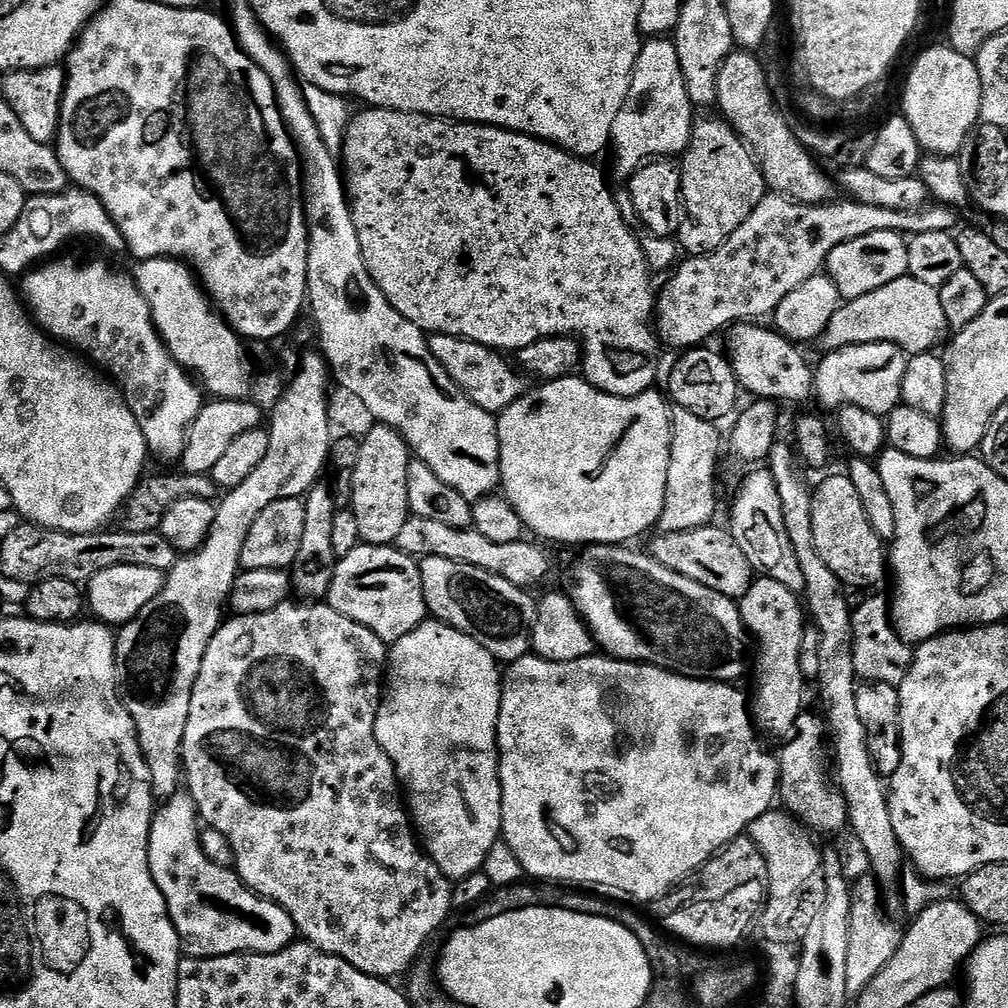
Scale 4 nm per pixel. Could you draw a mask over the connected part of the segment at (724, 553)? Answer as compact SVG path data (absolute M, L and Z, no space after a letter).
M709 526L695 528L689 532L665 532L653 535L650 555L659 564L666 566L666 570L674 570L674 574L694 578L694 582L702 582L702 586L739 601L752 585L754 573L746 554L738 550L738 542L734 542L731 531L727 527L716 527Z

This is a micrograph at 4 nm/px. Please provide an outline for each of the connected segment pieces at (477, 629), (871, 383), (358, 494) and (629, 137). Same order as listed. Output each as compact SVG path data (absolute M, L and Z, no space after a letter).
M423 557L419 561L422 594L426 598L428 616L440 620L454 630L474 638L497 662L521 660L532 647L532 623L537 601L531 600L523 588L498 578L478 566L450 562L450 558Z
M895 344L848 345L829 351L820 365L816 364L815 399L828 408L839 410L844 405L858 406L870 414L884 418L901 403L902 378L908 365L905 352Z
M377 423L360 440L358 466L354 466L350 511L358 518L358 534L365 544L395 545L410 515L408 506L408 443L392 428Z
M652 38L641 47L636 60L630 64L630 83L628 97L612 123L612 168L623 178L631 178L639 168L657 158L676 158L688 149L694 123L694 105L688 100L688 91L684 85L684 75L678 62L675 43L668 38Z

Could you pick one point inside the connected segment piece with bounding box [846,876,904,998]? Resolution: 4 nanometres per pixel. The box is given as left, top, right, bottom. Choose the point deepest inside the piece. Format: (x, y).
(874, 939)

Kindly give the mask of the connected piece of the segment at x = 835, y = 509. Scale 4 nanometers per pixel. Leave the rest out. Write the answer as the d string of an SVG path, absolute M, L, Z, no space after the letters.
M847 475L830 476L817 489L813 489L811 526L818 556L845 587L868 588L886 576L884 542L874 534L865 511L862 510L858 492Z

